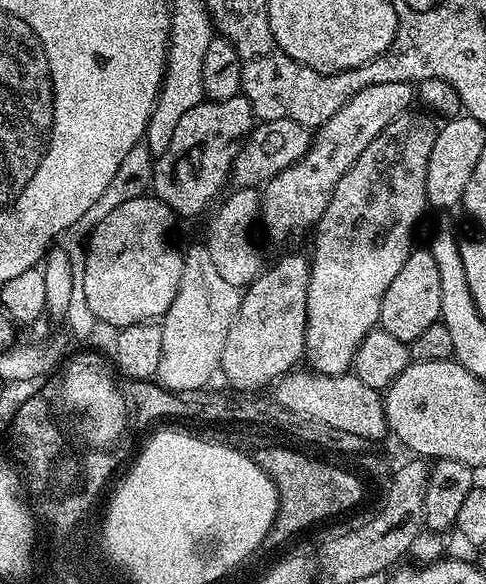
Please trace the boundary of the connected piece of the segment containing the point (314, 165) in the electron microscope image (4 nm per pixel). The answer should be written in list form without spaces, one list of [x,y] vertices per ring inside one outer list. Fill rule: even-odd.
[[[411,82],[373,84],[371,88],[363,88],[363,92],[351,96],[351,100],[347,104],[343,104],[343,108],[339,108],[339,112],[335,112],[335,116],[328,118],[322,126],[316,127],[315,137],[309,144],[309,151],[295,164],[291,164],[291,168],[283,168],[283,172],[279,172],[269,182],[264,183],[263,189],[260,191],[260,225],[265,225],[266,232],[273,238],[289,238],[292,234],[307,229],[308,226],[309,229],[316,227],[323,212],[327,212],[327,204],[331,204],[331,196],[335,196],[335,188],[339,188],[339,180],[343,180],[343,176],[349,171],[351,164],[355,164],[355,160],[359,160],[359,156],[363,156],[367,144],[371,144],[371,140],[375,140],[375,136],[379,136],[379,132],[383,132],[383,128],[387,128],[387,124],[391,124],[412,107],[409,105],[413,100],[415,102],[415,86]]]

